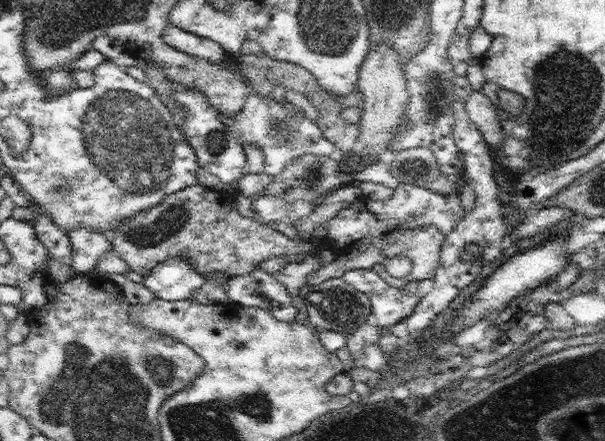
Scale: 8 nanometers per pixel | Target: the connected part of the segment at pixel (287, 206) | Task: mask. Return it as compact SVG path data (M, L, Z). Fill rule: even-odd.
M264 193L252 203L255 215L264 223L269 223L268 225L272 221L283 221L289 225L296 225L301 216L309 215L314 208L313 205L303 200L288 203L282 197L264 195Z

